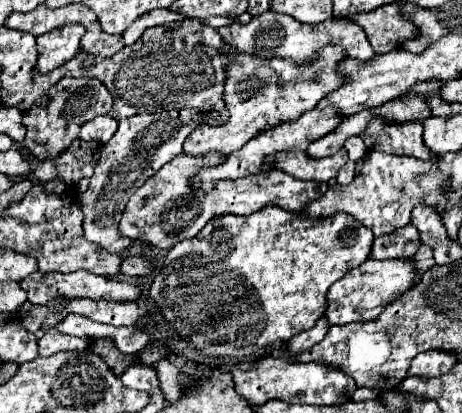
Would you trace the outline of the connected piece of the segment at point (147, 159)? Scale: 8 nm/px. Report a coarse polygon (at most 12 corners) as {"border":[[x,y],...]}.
{"border":[[207,112],[121,120],[79,196],[85,238],[123,254],[129,198]]}

